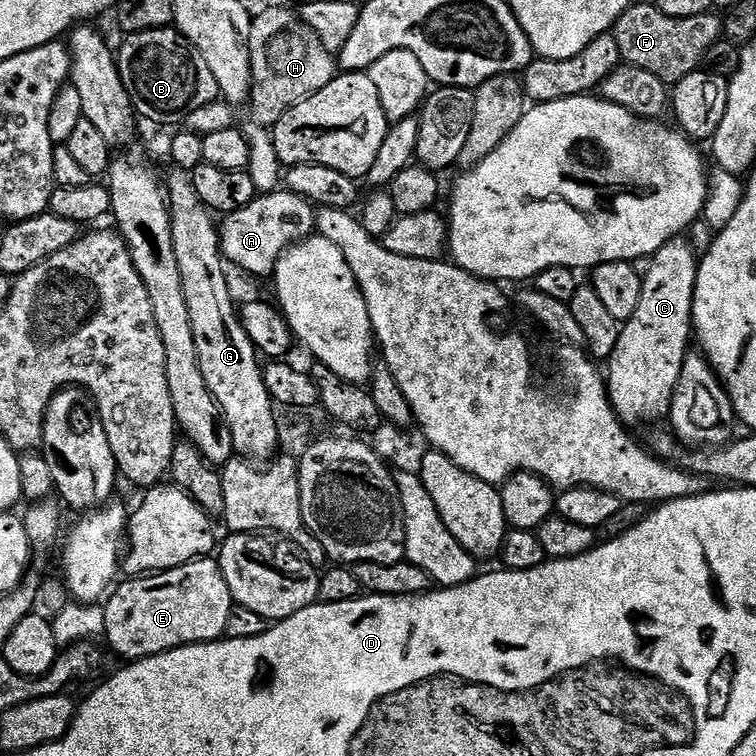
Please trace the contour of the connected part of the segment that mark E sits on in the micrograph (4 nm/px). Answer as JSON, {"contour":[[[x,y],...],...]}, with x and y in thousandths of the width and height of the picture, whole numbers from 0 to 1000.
{"contour":[[[261,738],[218,757],[165,769],[165,772],[152,774],[136,800],[136,845],[143,847],[144,854],[160,868],[160,874],[198,870],[228,857],[272,852],[296,841],[299,817],[304,817],[310,795],[304,775],[299,775],[299,765],[284,739]]]}

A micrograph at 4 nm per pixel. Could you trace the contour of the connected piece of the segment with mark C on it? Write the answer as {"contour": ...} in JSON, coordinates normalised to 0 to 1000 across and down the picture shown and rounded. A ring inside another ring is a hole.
{"contour":[[[905,315],[884,317],[860,340],[860,357],[851,365],[849,396],[844,398],[844,410],[839,410],[839,421],[824,425],[817,452],[812,458],[812,468],[807,468],[802,479],[804,529],[815,544],[815,552],[827,563],[868,561],[889,544],[892,511],[897,511],[897,495],[902,495],[902,479],[910,472],[913,456],[918,450],[915,406],[925,356],[923,336]]]}

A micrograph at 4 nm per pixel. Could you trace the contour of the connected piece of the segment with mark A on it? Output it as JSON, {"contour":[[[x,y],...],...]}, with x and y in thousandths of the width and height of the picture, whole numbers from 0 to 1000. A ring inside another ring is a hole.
{"contour":[[[380,251],[340,258],[331,272],[310,278],[295,287],[290,298],[291,331],[303,351],[313,349],[333,365],[358,366],[370,337],[389,323],[407,316],[418,307],[418,282],[414,271]]]}

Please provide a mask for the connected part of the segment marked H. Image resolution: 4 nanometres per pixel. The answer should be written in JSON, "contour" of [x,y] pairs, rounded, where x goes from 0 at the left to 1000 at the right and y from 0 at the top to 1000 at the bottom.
{"contour":[[[354,11],[351,16],[339,16],[331,34],[331,87],[333,89],[333,124],[331,128],[332,157],[345,167],[365,164],[373,151],[378,151],[390,138],[421,124],[426,114],[447,99],[447,79],[440,70],[421,56],[418,46],[397,28],[396,20],[381,11]]]}

